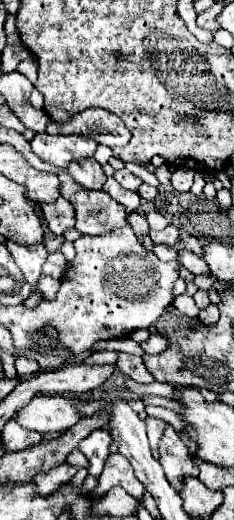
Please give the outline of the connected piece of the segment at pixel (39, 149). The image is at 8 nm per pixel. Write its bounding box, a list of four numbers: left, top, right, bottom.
[31,132,97,168]

